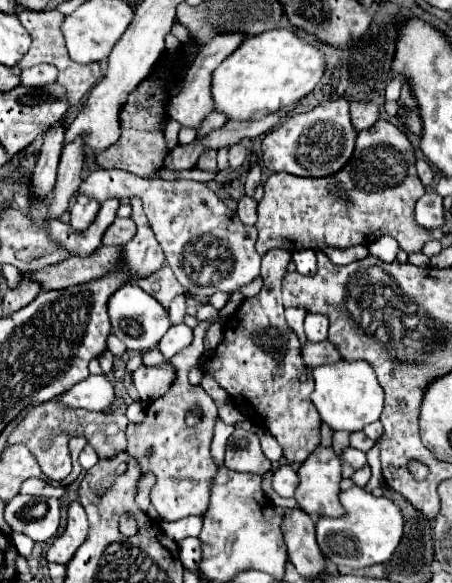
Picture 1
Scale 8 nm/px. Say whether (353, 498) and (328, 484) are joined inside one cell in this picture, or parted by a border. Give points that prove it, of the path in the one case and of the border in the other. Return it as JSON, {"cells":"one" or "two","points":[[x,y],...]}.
{"cells":"two","points":[[316,519],[320,517],[336,518],[345,515],[345,509],[342,507],[339,498],[339,494],[341,493],[341,491]]}

